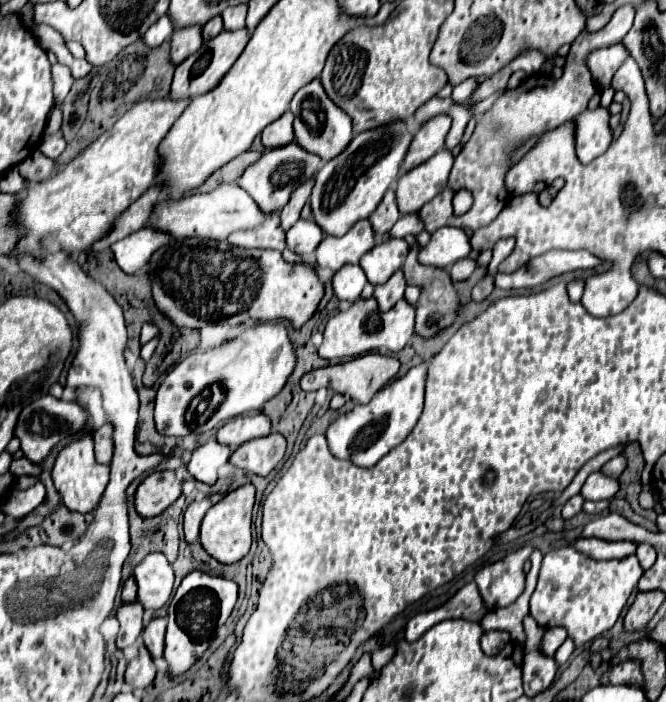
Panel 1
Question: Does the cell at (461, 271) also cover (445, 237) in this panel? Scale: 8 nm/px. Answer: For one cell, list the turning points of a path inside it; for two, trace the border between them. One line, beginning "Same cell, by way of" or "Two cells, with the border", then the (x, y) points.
Two cells, with the border (449, 269), (449, 267), (452, 267), (456, 262), (459, 262), (460, 260), (469, 257)

